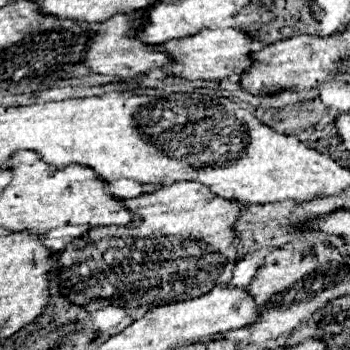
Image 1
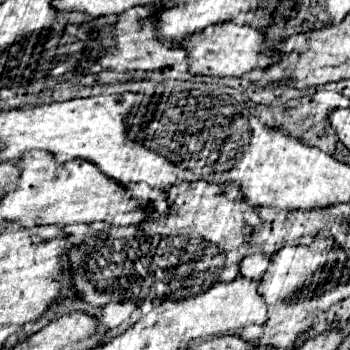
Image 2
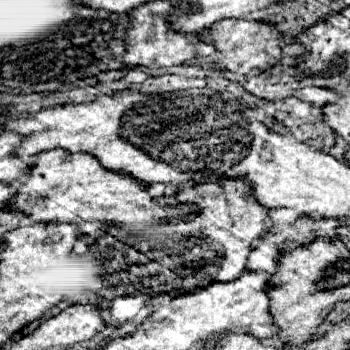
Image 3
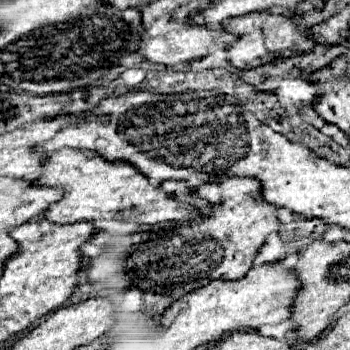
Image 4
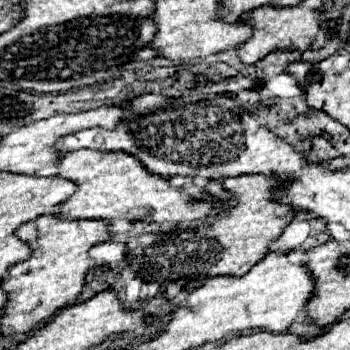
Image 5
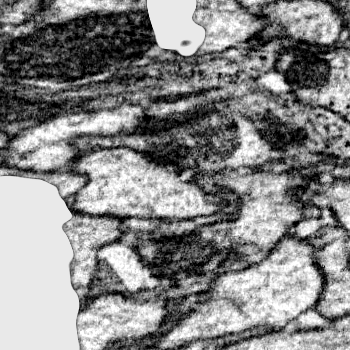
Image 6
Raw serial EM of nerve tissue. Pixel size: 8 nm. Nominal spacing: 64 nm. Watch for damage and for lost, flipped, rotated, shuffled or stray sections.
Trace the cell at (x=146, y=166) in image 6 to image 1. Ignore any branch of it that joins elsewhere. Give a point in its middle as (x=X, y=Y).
(x=41, y=197)

